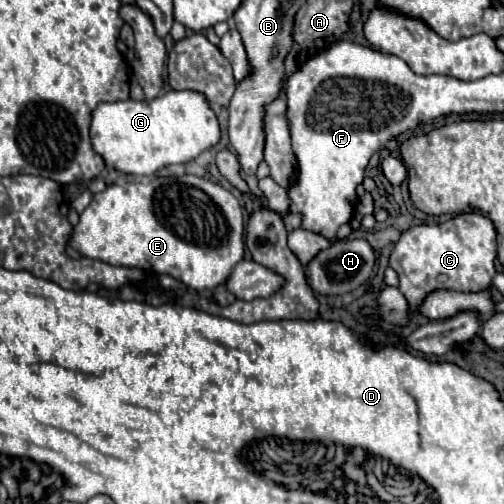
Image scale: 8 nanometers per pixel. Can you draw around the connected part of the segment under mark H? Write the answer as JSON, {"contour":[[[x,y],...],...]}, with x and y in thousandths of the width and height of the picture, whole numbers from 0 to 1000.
{"contour":[[[683,472],[663,476],[647,496],[635,496],[607,528],[607,556],[615,571],[639,587],[679,587],[702,579],[718,563],[726,563],[738,548],[746,524],[742,492],[722,472]]]}

